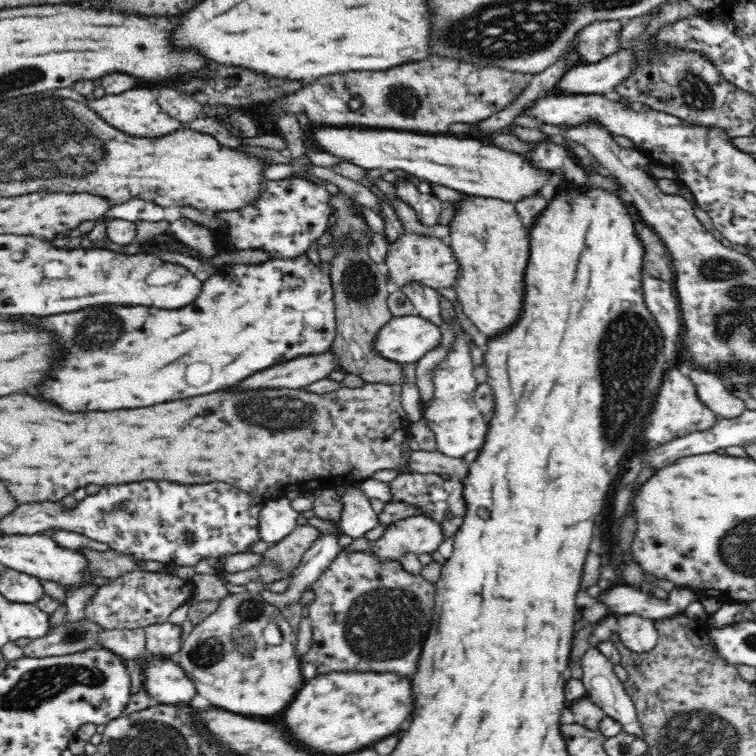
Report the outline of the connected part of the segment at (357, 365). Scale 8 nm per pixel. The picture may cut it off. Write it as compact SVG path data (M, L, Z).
M339 189L335 194L329 194L328 201L330 201L330 216L334 216L334 224L328 221L328 231L330 234L330 242L328 246L334 249L334 256L328 262L328 274L330 281L332 281L333 301L335 306L335 319L336 319L336 338L330 348L335 360L337 361L337 370L343 371L352 376L360 376L360 379L367 384L370 383L384 383L384 384L397 384L403 382L403 367L396 362L385 360L378 354L375 354L372 349L372 342L377 332L386 324L393 316L386 305L388 295L390 293L390 284L386 282L386 270L382 265L376 263L368 253L368 246L371 244L373 230L367 225L363 212L359 210L360 204L354 199L348 197L346 191Z

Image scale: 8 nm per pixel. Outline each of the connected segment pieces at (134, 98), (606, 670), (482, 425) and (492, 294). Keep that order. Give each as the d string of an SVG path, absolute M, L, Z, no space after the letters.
M136 88L136 90L127 90L120 94L105 94L102 97L93 97L91 95L84 96L84 104L88 105L100 117L106 121L108 125L122 131L132 137L148 138L166 136L180 126L178 120L174 120L172 116L164 114L162 108L158 106L154 94L146 88Z
M597 648L590 649L581 656L582 675L580 678L586 687L587 697L592 699L596 706L599 706L606 715L620 723L621 729L624 732L644 741L645 734L638 720L634 703L624 690L623 683L614 675L612 665L613 662L610 662L610 659Z
M462 330L454 337L455 343L451 346L447 360L433 370L434 397L430 401L420 400L419 411L426 425L432 430L437 450L446 456L459 459L468 452L482 448L488 431L488 417L484 416L474 403L479 384L473 376L473 364L466 343L470 336Z
M466 195L456 201L447 239L458 261L458 274L452 286L457 300L480 332L492 337L514 324L524 298L524 270L529 258L529 229L515 203L497 198Z

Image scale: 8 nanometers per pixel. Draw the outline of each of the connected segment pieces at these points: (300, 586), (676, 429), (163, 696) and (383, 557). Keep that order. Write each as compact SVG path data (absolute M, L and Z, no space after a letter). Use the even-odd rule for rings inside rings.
M316 516L309 518L307 522L310 526L320 528L322 537L311 544L304 553L284 592L276 593L265 588L259 594L264 600L268 601L268 604L274 605L281 612L286 607L291 607L296 603L300 604L302 594L311 590L311 586L328 570L328 567L342 549L338 545L338 532L341 532L339 525L332 525L332 523L320 520Z
M673 363L671 369L666 372L666 376L662 380L662 388L656 396L651 411L652 414L648 416L648 424L644 430L644 438L662 445L664 442L687 436L692 432L709 430L714 424L717 424L718 420L712 410L700 403L693 383L688 379L686 373L678 369L676 363Z
M151 657L142 685L151 698L162 705L191 706L192 694L196 692L192 679L188 678L184 669L171 659Z
M418 515L410 516L389 524L380 538L369 542L369 547L366 551L372 553L372 555L380 559L380 561L401 562L401 558L408 553L414 553L414 555L430 554L434 552L442 542L444 542L442 527L438 523L434 523L432 519L424 515Z

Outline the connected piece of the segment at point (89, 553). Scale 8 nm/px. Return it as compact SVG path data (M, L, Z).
M83 549L81 552L89 561L88 571L96 577L106 576L106 578L117 579L126 573L139 570L138 563L141 560L114 549L106 552Z

